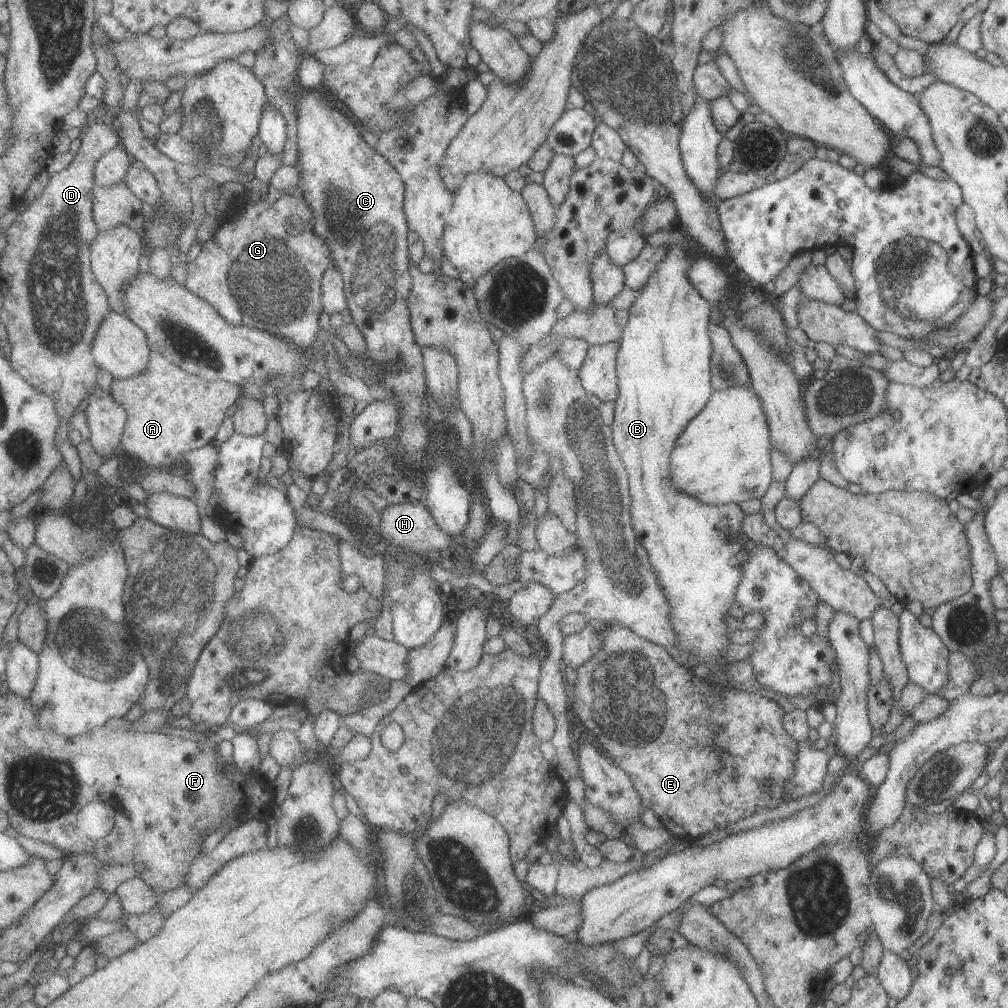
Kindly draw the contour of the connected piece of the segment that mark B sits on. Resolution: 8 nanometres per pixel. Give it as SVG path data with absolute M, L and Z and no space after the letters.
M679 244L665 245L663 258L657 263L657 266L651 271L651 274L647 277L647 282L644 287L639 290L639 295L631 303L628 308L628 319L626 320L622 329L622 335L618 341L618 351L616 354L616 377L618 386L618 395L614 401L614 413L613 424L610 426L612 430L612 446L615 447L620 461L623 463L626 470L628 480L628 493L630 494L630 523L632 524L632 531L637 542L641 543L641 546L645 548L648 554L647 565L655 574L657 574L657 580L660 587L663 589L664 595L670 604L670 619L672 622L673 630L676 632L678 638L678 644L675 647L681 650L686 650L691 654L688 660L693 662L701 661L702 666L698 667L698 671L692 671L692 666L689 664L689 670L691 672L697 672L706 680L706 674L709 671L720 671L721 667L724 667L727 663L724 661L723 652L721 650L728 645L729 639L727 639L727 629L725 624L721 622L721 617L727 614L729 606L734 599L737 583L742 575L743 565L747 558L747 551L744 547L744 543L741 543L736 536L742 532L741 521L744 513L739 509L737 503L727 503L724 505L704 505L702 502L695 500L693 497L687 496L682 492L676 491L672 486L668 477L668 460L670 452L672 451L676 436L687 426L687 423L696 415L701 412L701 409L707 404L711 393L714 388L711 386L710 378L710 356L712 353L712 346L709 338L708 326L711 324L709 319L709 305L697 291L693 288L691 282L687 278L687 271L695 260L695 256L684 249Z

